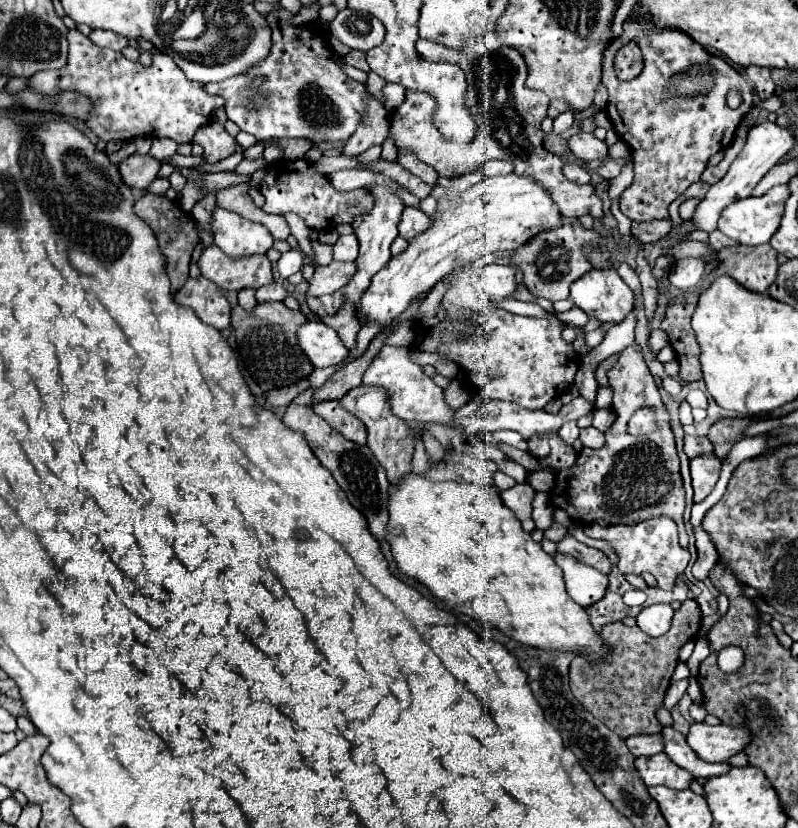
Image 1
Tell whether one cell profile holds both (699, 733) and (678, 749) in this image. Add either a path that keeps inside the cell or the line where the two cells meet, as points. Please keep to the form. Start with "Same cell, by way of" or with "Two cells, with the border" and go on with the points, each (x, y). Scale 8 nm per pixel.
Two cells, with the border (686, 736), (690, 748), (702, 760), (709, 763), (728, 763)

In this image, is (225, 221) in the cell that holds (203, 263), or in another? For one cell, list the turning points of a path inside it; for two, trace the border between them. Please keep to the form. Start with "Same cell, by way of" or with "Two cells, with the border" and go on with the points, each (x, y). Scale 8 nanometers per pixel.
Two cells, with the border (214, 243), (227, 257), (235, 258), (236, 260), (238, 258), (255, 257), (255, 255), (266, 255)

